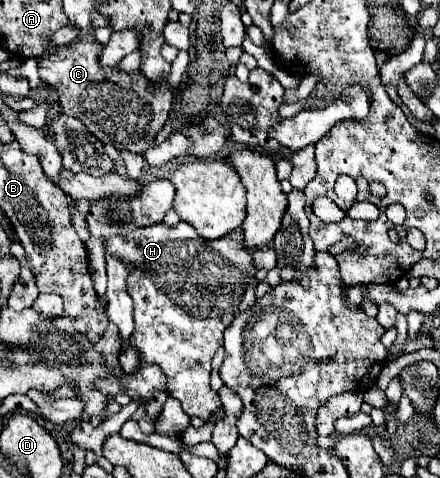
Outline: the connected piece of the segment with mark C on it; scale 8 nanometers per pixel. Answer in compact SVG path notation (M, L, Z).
M91 35L69 45L61 45L53 53L45 53L39 59L39 75L47 83L55 83L61 111L81 119L89 133L93 133L101 143L111 143L119 151L135 151L139 133L139 147L143 153L155 145L155 137L169 117L173 89L165 81L161 87L157 87L157 91L153 91L153 83L147 83L145 75L139 71L133 75L121 75L117 67L101 67L97 63L97 53L101 47L103 45L99 45Z

